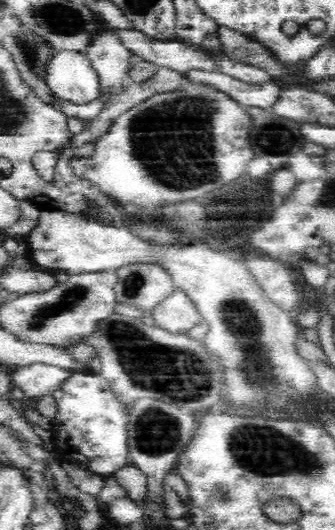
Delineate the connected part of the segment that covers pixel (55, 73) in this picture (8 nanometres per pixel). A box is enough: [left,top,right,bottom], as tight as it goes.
[48,51,103,103]

